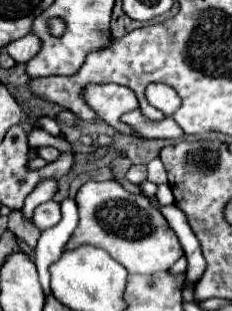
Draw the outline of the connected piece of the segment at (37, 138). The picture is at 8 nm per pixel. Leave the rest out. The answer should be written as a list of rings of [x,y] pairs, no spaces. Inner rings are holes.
[[[32,129],[32,131],[28,133],[28,143],[30,143],[30,147],[38,147],[38,145],[50,145],[50,147],[56,147],[58,151],[60,151],[60,149],[68,149],[68,147],[66,147],[66,143],[60,143],[60,139],[52,137],[50,133],[40,131],[40,129]]]

